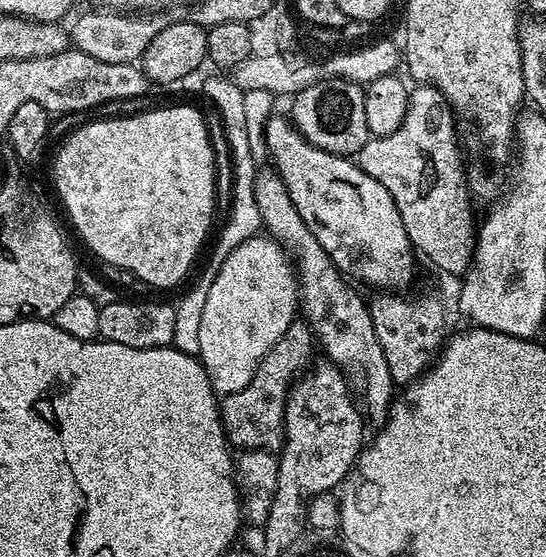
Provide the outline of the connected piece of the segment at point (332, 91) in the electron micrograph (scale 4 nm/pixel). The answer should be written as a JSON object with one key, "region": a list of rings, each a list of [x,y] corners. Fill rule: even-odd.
{"region":[[[331,77],[329,79],[323,79],[317,81],[316,83],[312,83],[308,87],[304,87],[304,91],[300,91],[299,93],[293,94],[292,100],[294,101],[290,105],[290,110],[288,110],[288,116],[291,121],[293,121],[294,125],[300,131],[300,135],[302,138],[307,141],[310,145],[315,145],[316,147],[320,147],[324,151],[328,151],[329,153],[334,153],[337,157],[348,157],[353,158],[356,154],[358,154],[362,148],[364,147],[364,143],[370,140],[372,134],[370,132],[370,128],[368,127],[368,119],[364,115],[364,99],[366,98],[365,88],[357,81],[344,81],[340,77]]]}

